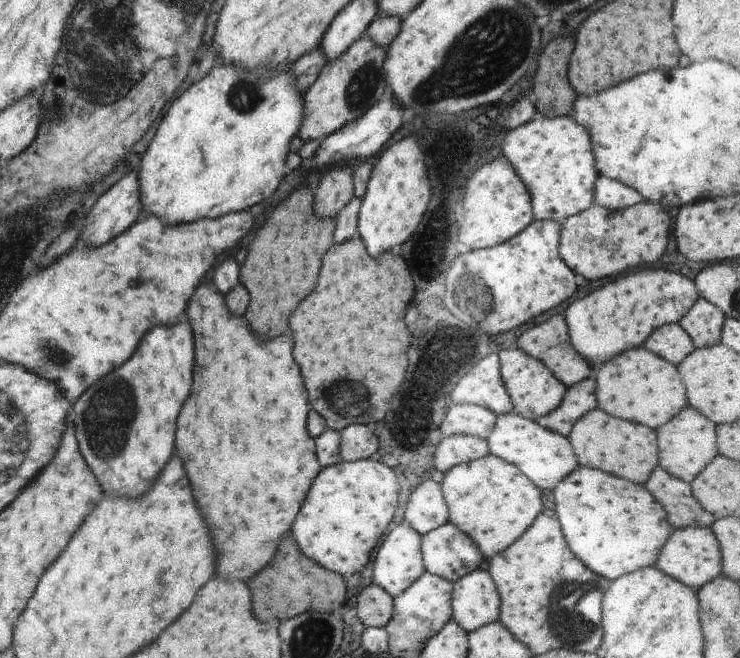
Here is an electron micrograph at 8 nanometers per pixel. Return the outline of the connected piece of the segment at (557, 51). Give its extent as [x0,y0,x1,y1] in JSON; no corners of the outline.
[533,38,577,118]

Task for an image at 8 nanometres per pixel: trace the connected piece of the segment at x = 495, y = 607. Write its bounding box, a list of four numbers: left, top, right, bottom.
[453,569,500,633]

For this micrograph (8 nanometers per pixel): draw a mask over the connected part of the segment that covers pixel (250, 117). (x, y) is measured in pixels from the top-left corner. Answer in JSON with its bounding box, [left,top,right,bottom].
[140,58,304,226]

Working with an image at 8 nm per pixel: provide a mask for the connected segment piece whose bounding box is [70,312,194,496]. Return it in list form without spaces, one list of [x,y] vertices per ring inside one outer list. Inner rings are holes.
[[[182,312],[174,326],[154,326],[138,342],[134,356],[124,362],[118,370],[108,372],[102,380],[94,382],[77,401],[71,405],[71,421],[80,452],[94,472],[106,494],[112,496],[140,496],[158,476],[166,460],[172,456],[176,416],[190,392],[194,364],[194,340],[186,314]]]

